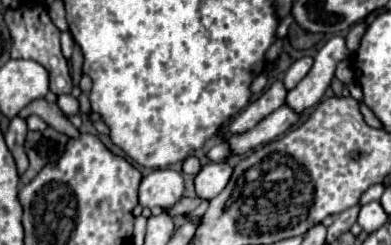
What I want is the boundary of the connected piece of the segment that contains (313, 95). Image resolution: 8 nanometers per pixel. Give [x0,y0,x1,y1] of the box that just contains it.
[286,35,350,113]

